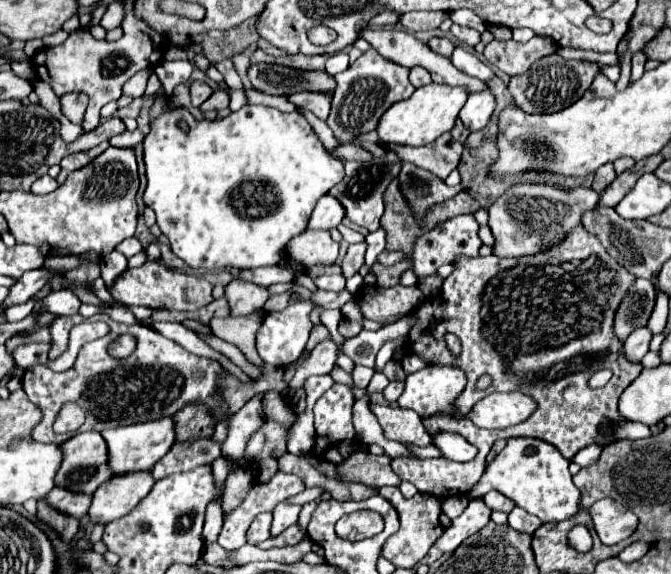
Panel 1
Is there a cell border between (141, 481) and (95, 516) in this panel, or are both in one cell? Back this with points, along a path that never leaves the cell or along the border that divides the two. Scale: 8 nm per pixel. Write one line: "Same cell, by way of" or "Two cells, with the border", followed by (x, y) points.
Same cell, by way of (114, 496)

